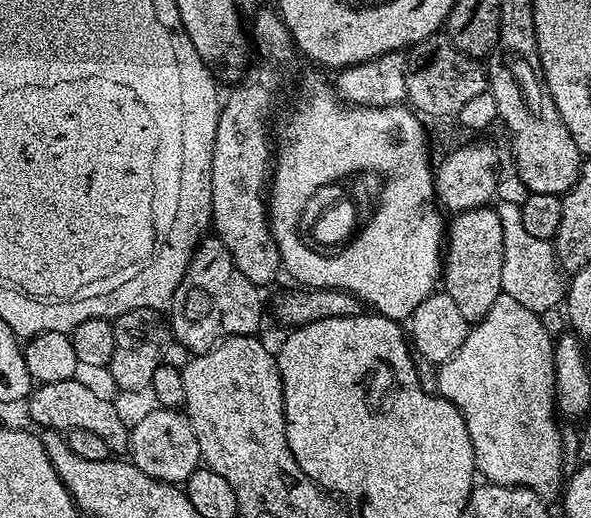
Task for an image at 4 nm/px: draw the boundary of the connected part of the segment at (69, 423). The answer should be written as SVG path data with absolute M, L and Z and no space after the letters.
M83 378L41 383L28 396L30 417L33 424L40 429L51 429L61 433L86 429L106 441L109 452L124 453L128 451L129 424L124 424L120 411L104 395L99 395L92 387L87 387Z

